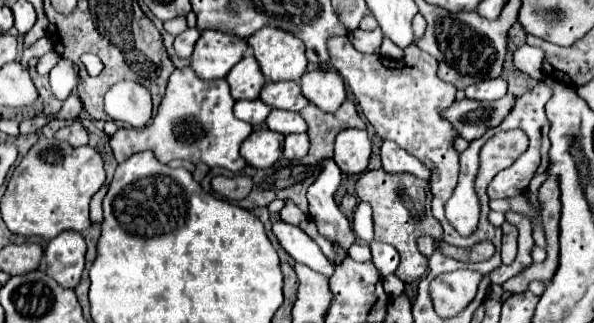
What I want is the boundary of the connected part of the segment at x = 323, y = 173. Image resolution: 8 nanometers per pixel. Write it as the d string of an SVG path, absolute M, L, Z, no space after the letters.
M332 157L322 159L318 163L320 163L320 173L306 193L310 203L310 215L314 217L318 231L324 237L330 237L330 241L338 243L342 249L348 249L354 243L354 233L348 219L334 201L334 193L340 185L342 171L338 169Z

